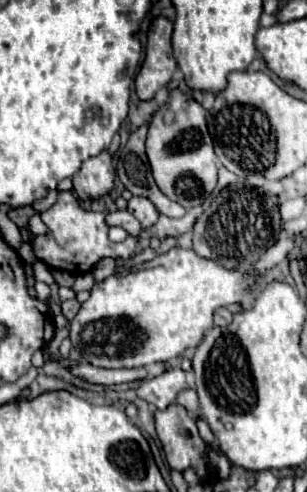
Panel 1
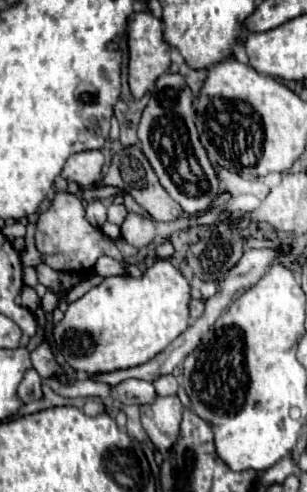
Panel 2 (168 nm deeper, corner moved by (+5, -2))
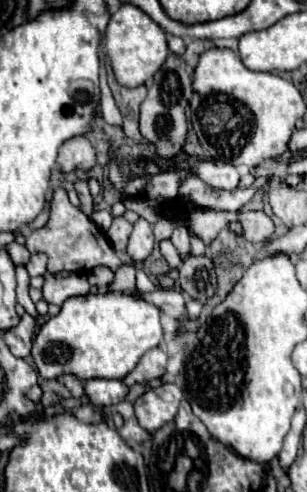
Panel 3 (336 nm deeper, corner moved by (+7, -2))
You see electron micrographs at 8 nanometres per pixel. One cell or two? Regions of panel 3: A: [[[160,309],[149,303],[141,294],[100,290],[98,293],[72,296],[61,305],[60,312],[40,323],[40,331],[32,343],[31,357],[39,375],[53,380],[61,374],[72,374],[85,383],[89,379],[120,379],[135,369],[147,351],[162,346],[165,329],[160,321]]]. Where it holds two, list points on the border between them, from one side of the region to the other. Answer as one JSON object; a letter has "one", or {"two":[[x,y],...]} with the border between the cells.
{"A":"one"}

